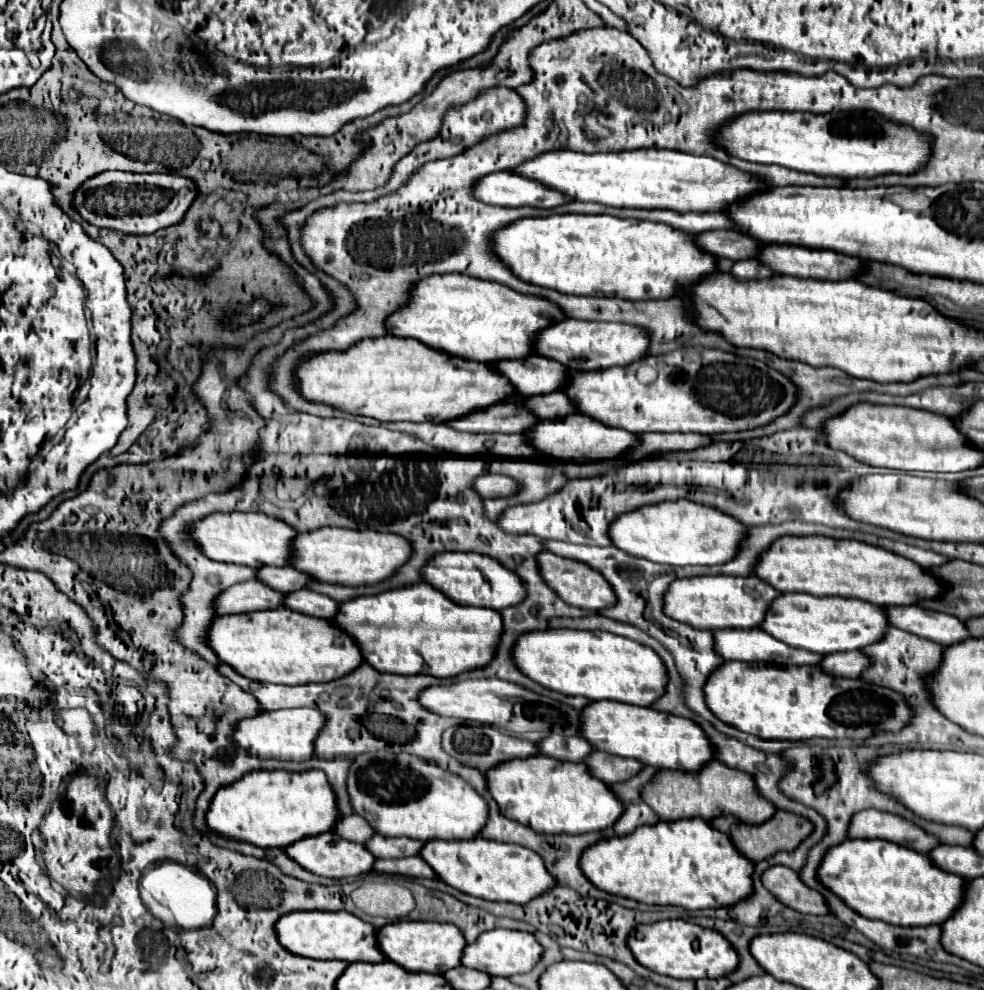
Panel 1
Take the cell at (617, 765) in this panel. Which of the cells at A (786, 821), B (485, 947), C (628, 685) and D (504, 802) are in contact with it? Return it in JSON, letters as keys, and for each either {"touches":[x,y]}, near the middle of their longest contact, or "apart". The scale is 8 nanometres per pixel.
{"A":"apart","B":"apart","C":"apart","D":{"touches":[595,776]}}

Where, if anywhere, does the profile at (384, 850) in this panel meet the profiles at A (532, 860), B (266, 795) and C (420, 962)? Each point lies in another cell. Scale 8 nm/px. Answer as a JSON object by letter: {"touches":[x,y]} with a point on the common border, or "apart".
{"A":{"touches":[420,848]},"B":"apart","C":"apart"}

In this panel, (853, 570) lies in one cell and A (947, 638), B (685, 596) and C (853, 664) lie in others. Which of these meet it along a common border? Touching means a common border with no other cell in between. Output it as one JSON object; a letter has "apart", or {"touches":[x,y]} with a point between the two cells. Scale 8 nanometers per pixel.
{"A":{"touches":[900,604]},"B":{"touches":[767,583]},"C":"apart"}

